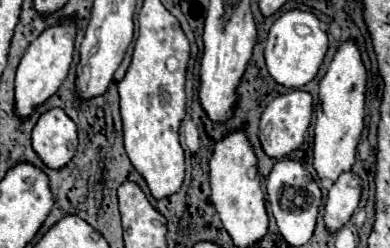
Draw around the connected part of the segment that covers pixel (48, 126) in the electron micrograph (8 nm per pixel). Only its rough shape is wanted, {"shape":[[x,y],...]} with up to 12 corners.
{"shape":[[48,109],[32,147],[48,167],[64,167],[78,147],[76,123]]}

